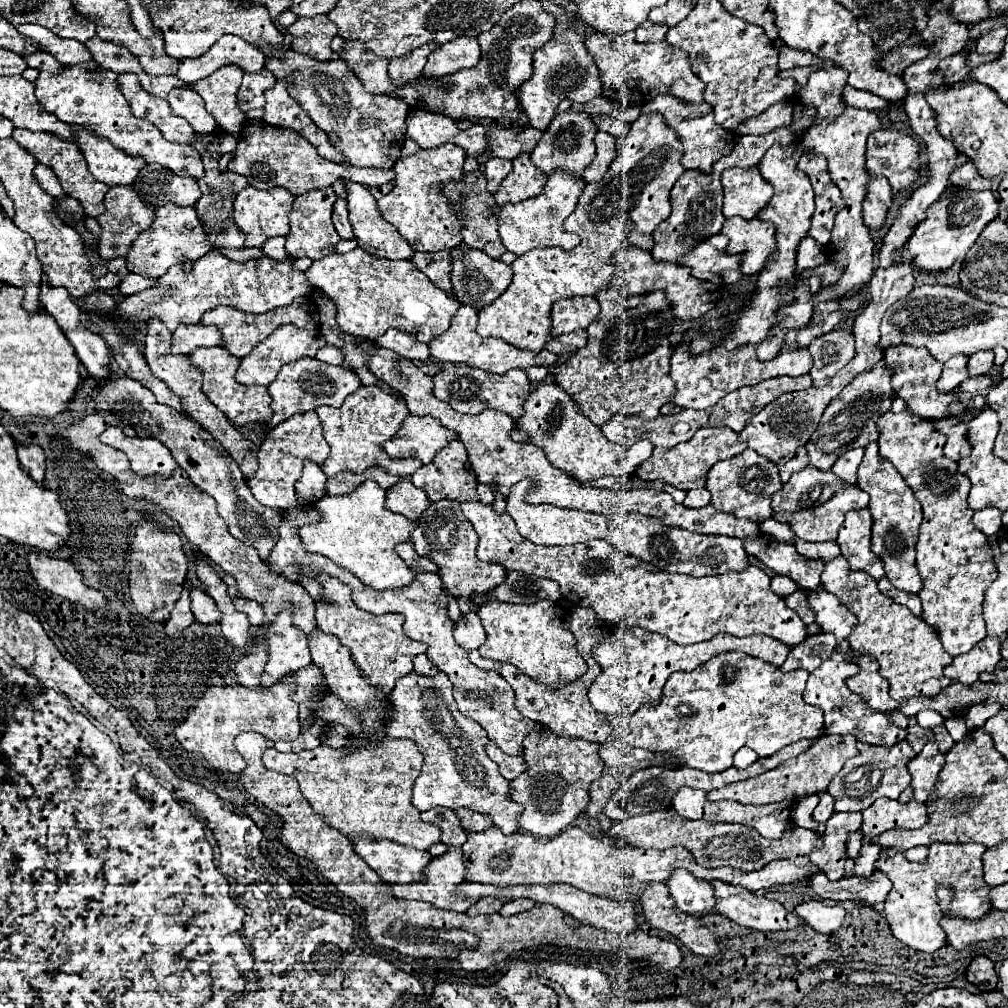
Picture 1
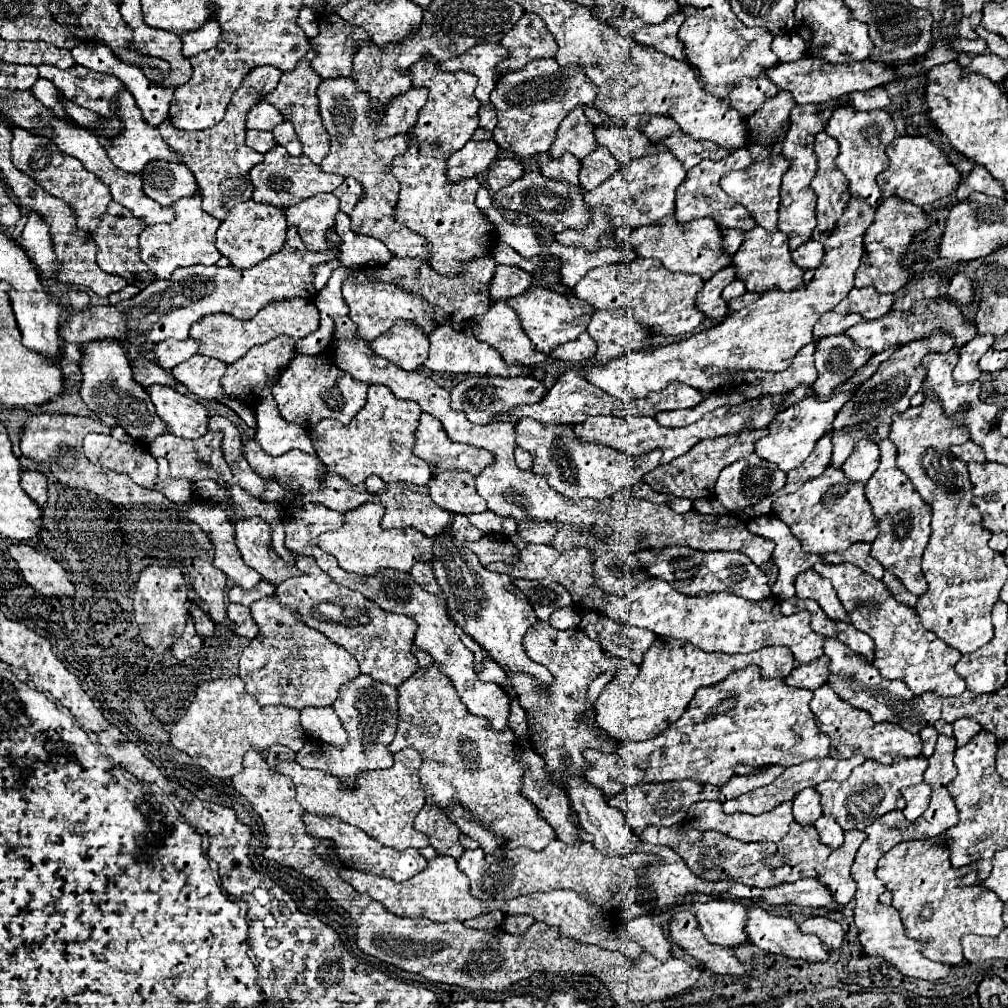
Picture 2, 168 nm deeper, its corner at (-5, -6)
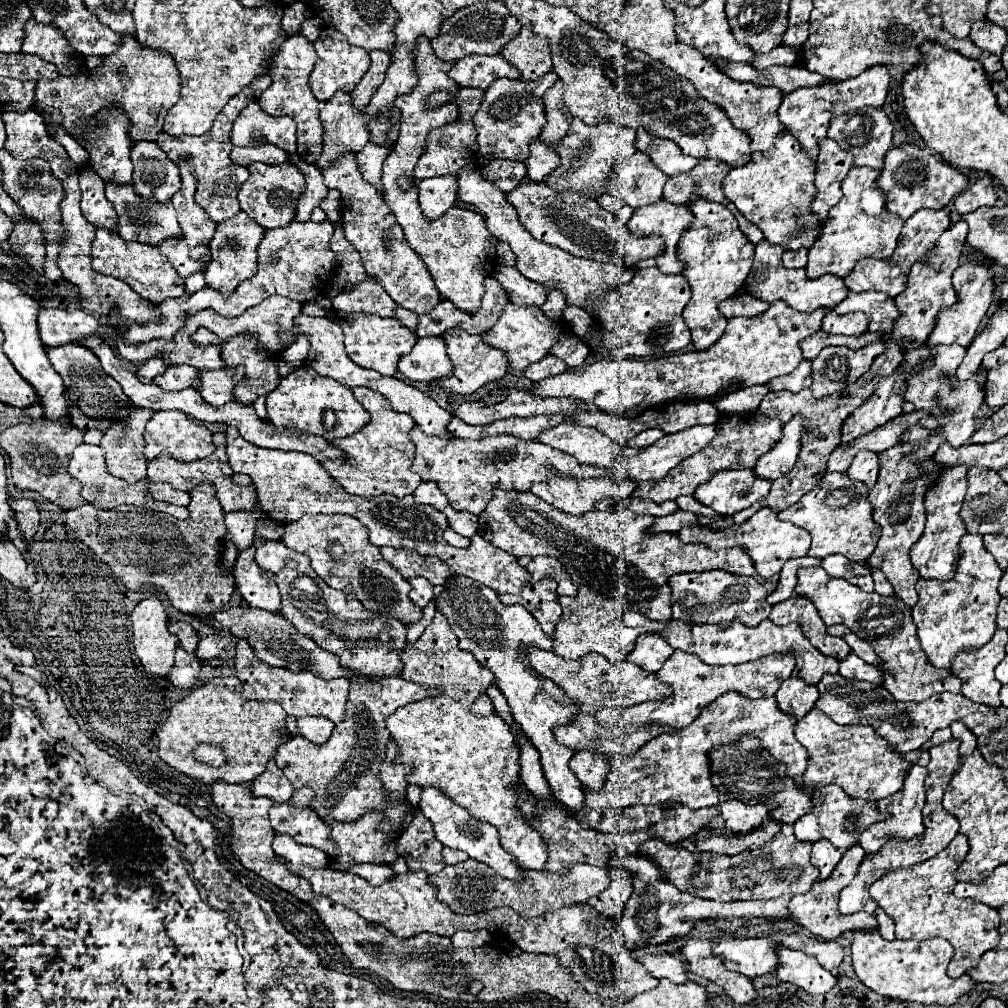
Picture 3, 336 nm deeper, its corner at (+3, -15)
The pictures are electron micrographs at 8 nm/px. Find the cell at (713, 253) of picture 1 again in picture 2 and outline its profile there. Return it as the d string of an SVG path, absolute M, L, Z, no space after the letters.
M675 217L661 219L647 227L637 227L631 233L631 245L637 255L653 257L663 263L665 269L673 273L689 273L699 275L703 281L711 279L719 269L731 265L731 255L723 249L723 237L713 219L697 219L687 223L685 227L675 221Z

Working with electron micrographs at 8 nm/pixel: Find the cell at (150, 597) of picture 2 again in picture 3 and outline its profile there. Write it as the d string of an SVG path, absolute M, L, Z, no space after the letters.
M155 596L145 598L131 614L133 646L145 672L167 676L173 666L177 638L167 630L165 606Z

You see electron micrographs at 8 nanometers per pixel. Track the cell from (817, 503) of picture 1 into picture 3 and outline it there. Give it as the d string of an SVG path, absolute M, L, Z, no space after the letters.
M827 472L817 488L807 492L797 504L779 512L779 518L805 528L813 536L809 556L825 558L829 554L843 554L849 560L861 564L871 556L881 536L881 528L873 520L873 506L869 504L867 496L869 488L865 484L849 480L847 474Z

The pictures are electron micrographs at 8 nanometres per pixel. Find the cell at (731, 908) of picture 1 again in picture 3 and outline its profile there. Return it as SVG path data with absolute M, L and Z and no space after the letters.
M779 946L777 954L781 962L777 970L777 978L781 982L791 982L797 988L805 990L807 994L815 994L815 996L827 994L837 984L837 978L821 964L817 964L813 956L801 950L789 950L785 946Z

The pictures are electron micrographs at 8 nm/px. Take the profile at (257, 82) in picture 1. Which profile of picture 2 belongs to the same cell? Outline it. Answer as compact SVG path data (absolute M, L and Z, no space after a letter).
M263 65L263 67L255 67L253 71L249 71L249 75L243 79L241 87L233 93L233 99L227 107L225 119L205 131L181 131L177 127L173 127L169 121L163 121L159 125L159 133L161 137L169 143L169 147L173 147L175 151L179 151L183 155L185 165L193 171L201 197L203 197L203 211L213 215L215 219L223 221L225 215L239 203L239 201L247 201L251 199L251 191L253 185L249 181L249 169L263 161L263 155L249 149L245 145L245 119L247 113L253 105L257 105L259 101L263 101L263 97L267 97L279 83L281 71L277 71L275 67Z

